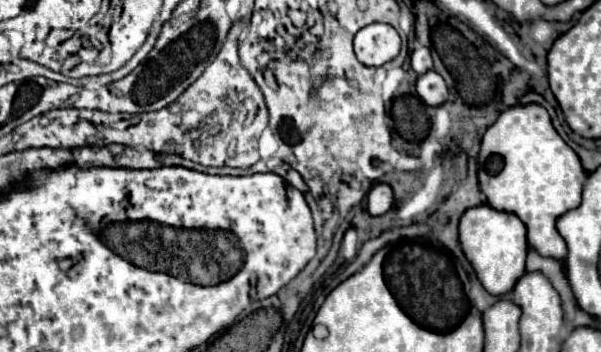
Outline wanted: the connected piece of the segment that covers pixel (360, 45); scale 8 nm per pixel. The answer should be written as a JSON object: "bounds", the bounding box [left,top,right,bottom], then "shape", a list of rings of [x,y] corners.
{"bounds":[355,24,401,66],"shape":[[[369,24],[361,28],[355,38],[355,56],[365,66],[383,66],[399,54],[401,38],[389,24]]]}

